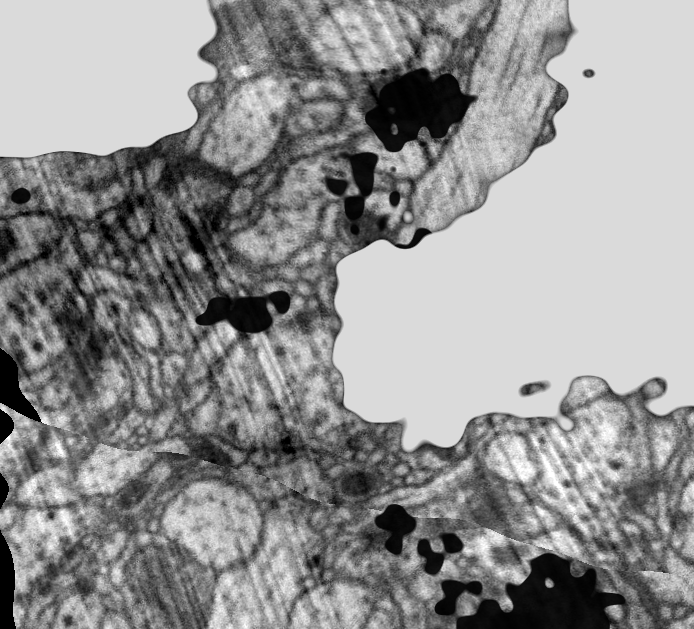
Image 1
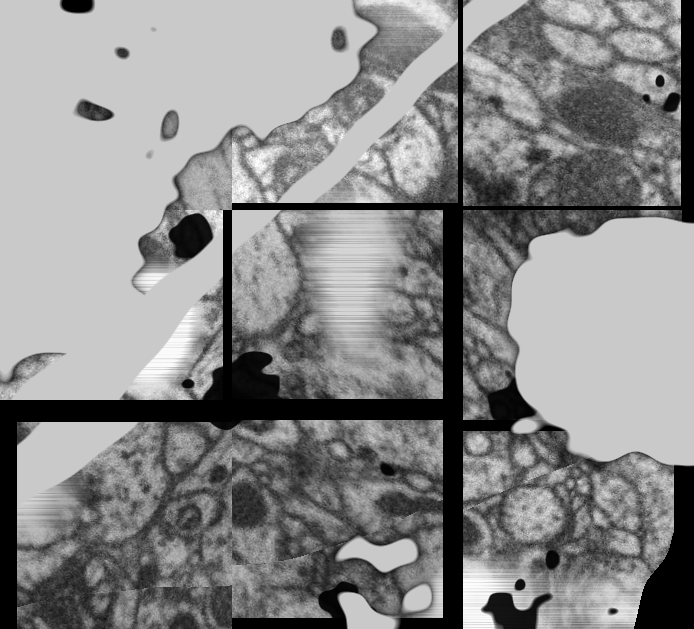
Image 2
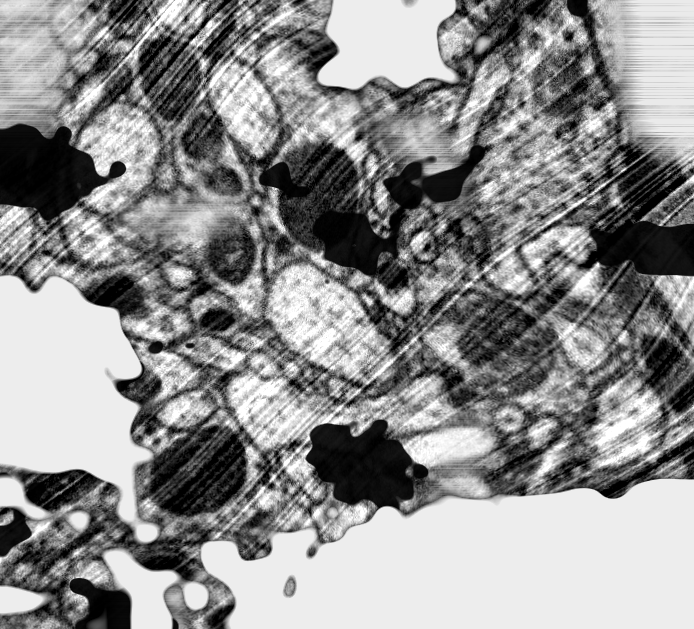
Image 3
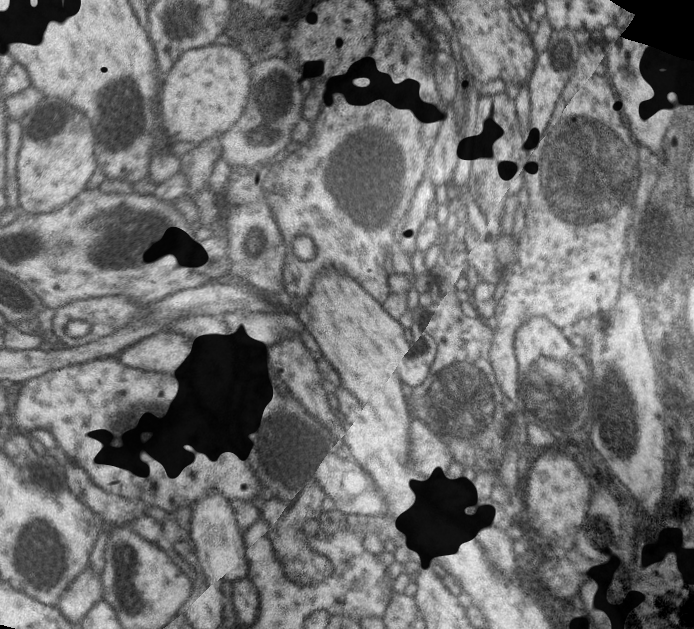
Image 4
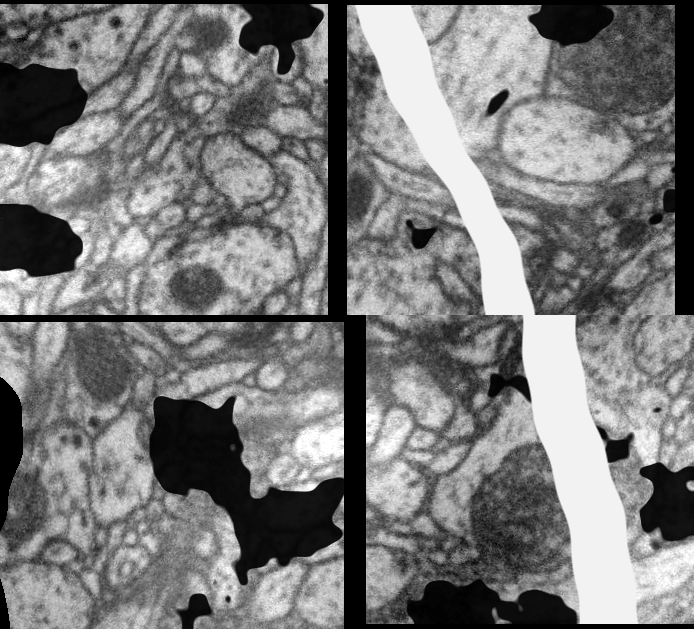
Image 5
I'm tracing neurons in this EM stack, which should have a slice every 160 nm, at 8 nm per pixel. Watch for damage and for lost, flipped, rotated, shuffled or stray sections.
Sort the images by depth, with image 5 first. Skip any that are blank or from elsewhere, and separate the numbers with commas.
5, 1, 2, 4, 3

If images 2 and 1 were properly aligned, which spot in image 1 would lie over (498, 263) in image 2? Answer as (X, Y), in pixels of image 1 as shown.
(168, 205)

